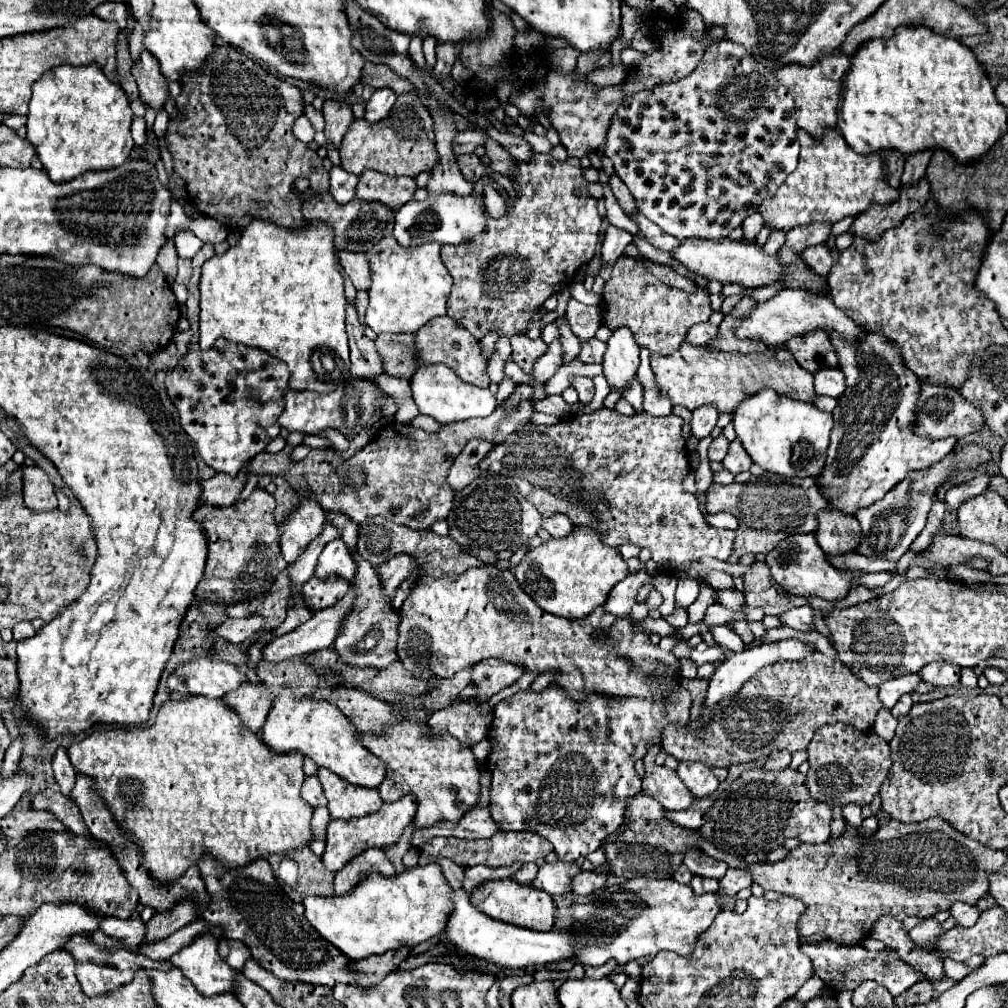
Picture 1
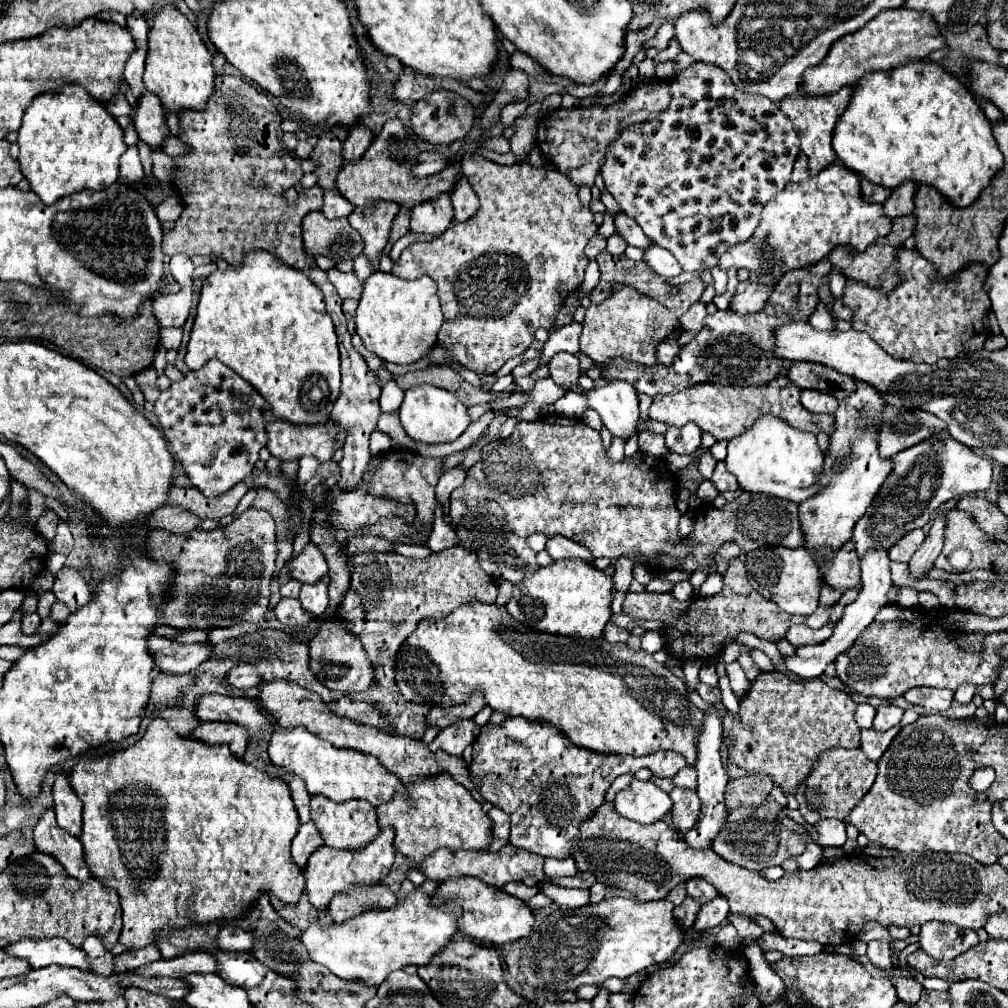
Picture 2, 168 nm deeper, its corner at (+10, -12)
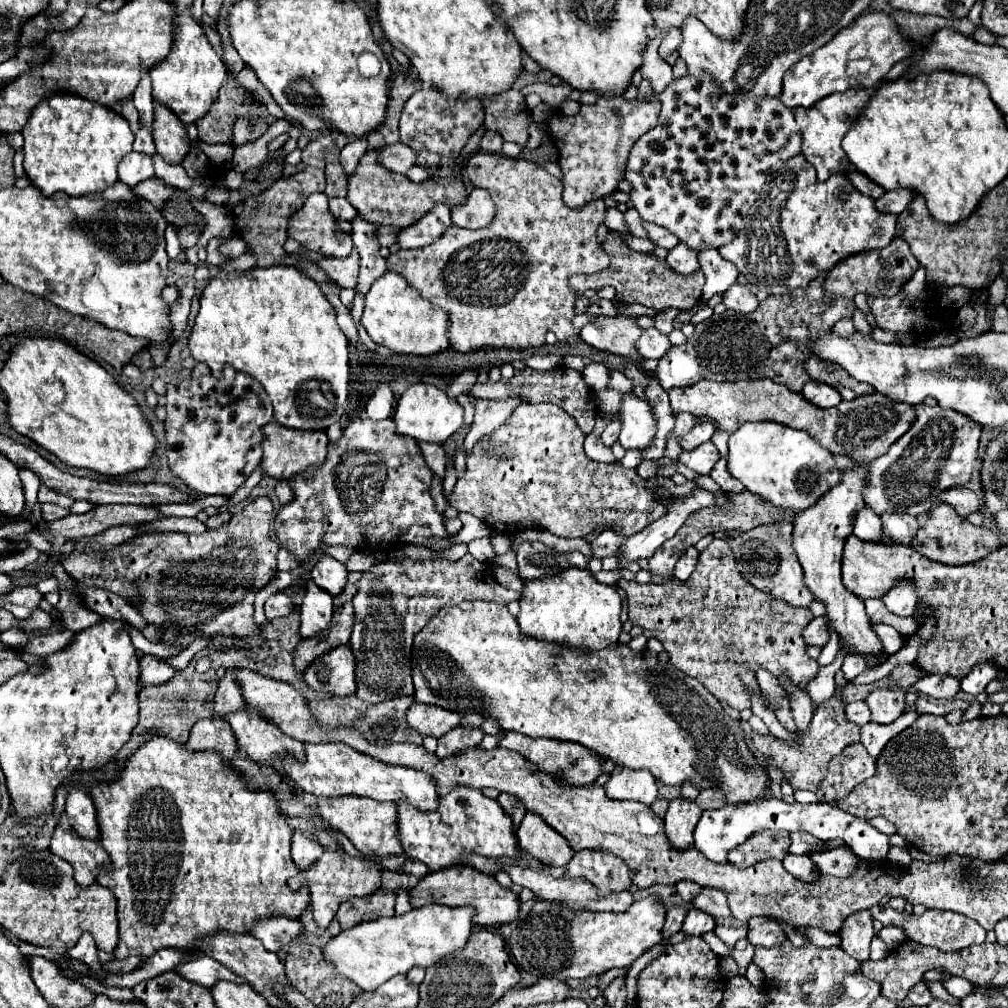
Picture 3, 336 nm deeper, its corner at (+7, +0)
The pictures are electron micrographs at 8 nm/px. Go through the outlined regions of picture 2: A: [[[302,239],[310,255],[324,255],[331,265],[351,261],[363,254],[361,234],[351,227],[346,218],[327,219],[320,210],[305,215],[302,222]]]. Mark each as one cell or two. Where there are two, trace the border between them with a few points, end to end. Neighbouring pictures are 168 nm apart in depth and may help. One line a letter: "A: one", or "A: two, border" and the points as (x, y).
A: one

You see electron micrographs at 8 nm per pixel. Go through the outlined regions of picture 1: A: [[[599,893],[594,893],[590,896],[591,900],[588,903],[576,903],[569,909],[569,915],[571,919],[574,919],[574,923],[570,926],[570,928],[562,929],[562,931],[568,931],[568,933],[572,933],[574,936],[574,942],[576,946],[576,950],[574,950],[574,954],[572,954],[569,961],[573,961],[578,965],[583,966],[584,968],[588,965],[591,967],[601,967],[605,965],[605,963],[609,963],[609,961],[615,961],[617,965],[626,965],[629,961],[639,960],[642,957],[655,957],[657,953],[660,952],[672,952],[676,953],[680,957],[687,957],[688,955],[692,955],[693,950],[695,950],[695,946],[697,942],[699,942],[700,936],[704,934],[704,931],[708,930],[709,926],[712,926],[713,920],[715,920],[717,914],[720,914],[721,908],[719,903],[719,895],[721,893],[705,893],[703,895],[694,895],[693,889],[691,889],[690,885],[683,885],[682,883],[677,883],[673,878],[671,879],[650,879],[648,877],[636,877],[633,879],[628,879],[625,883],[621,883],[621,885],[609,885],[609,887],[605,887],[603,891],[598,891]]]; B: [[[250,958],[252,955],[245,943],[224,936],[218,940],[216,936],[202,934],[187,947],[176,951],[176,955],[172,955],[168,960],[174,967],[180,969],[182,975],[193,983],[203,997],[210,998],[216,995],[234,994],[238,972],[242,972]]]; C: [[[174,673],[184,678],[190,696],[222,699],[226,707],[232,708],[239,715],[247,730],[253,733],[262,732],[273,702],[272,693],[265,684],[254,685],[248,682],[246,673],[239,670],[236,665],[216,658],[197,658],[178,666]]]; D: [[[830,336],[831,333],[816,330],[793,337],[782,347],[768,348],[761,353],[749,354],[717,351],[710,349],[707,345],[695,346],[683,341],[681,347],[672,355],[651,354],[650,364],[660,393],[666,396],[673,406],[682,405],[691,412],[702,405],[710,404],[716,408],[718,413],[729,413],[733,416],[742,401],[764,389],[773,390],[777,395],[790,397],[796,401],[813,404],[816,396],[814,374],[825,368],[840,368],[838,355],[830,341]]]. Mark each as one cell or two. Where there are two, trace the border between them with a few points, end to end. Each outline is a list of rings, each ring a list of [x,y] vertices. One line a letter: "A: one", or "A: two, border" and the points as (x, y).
A: one
B: two, border (218, 940), (216, 952), (238, 971)
C: two, border (248, 682), (244, 682), (230, 690), (222, 698)
D: two, border (784, 345), (796, 362), (813, 374)

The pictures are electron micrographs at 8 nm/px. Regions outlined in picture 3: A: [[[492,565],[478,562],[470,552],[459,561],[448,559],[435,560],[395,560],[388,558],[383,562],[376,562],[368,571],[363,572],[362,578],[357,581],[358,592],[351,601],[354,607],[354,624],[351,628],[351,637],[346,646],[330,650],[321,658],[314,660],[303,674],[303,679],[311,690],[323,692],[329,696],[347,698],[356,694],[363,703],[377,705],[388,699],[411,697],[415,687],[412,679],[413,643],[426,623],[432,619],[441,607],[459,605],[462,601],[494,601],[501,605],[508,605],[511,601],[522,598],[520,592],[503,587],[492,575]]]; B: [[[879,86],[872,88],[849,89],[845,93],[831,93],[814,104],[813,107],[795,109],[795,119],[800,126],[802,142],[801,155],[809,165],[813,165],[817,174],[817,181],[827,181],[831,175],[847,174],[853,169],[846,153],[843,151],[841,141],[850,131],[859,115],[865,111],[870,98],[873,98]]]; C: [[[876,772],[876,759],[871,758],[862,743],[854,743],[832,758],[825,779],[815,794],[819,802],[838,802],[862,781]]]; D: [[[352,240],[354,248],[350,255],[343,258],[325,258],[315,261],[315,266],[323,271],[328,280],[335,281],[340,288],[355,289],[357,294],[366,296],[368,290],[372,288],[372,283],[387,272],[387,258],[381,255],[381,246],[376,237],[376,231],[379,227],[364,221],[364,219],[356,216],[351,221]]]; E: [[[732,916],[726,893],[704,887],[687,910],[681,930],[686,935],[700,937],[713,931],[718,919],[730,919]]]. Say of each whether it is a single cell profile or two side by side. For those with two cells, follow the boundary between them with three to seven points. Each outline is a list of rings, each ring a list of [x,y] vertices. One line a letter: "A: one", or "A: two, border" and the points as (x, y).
A: two, border (347, 644), (354, 660), (355, 693)
B: one
C: one
D: two, border (354, 248), (359, 257), (355, 288)
E: two, border (691, 907), (702, 910), (716, 921)

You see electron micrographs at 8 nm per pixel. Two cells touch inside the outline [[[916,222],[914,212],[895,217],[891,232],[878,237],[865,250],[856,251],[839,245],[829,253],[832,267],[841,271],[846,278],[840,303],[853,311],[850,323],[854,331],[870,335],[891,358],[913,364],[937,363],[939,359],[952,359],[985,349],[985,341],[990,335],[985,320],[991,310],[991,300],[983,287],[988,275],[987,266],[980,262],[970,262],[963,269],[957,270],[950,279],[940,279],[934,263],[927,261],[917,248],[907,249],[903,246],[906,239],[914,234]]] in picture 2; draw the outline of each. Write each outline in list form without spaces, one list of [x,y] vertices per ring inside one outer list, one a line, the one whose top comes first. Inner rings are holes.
[[[914,212],[909,213],[909,215],[895,217],[892,220],[891,232],[884,237],[878,237],[863,251],[856,251],[845,245],[833,248],[828,255],[832,267],[841,271],[845,278],[861,281],[872,287],[880,287],[884,292],[891,291],[898,282],[898,274],[896,274],[897,248],[902,247],[906,239],[914,234],[916,222],[917,216]]]
[[[902,246],[896,252],[896,274],[896,287],[888,292],[880,287],[846,278],[840,303],[853,311],[850,323],[854,331],[870,335],[891,358],[913,364],[937,363],[939,359],[952,359],[985,349],[985,341],[990,335],[985,320],[991,310],[991,300],[983,287],[988,275],[988,268],[984,263],[970,262],[963,269],[957,270],[950,279],[944,280],[940,279],[936,265],[927,261],[917,248],[907,249]]]

